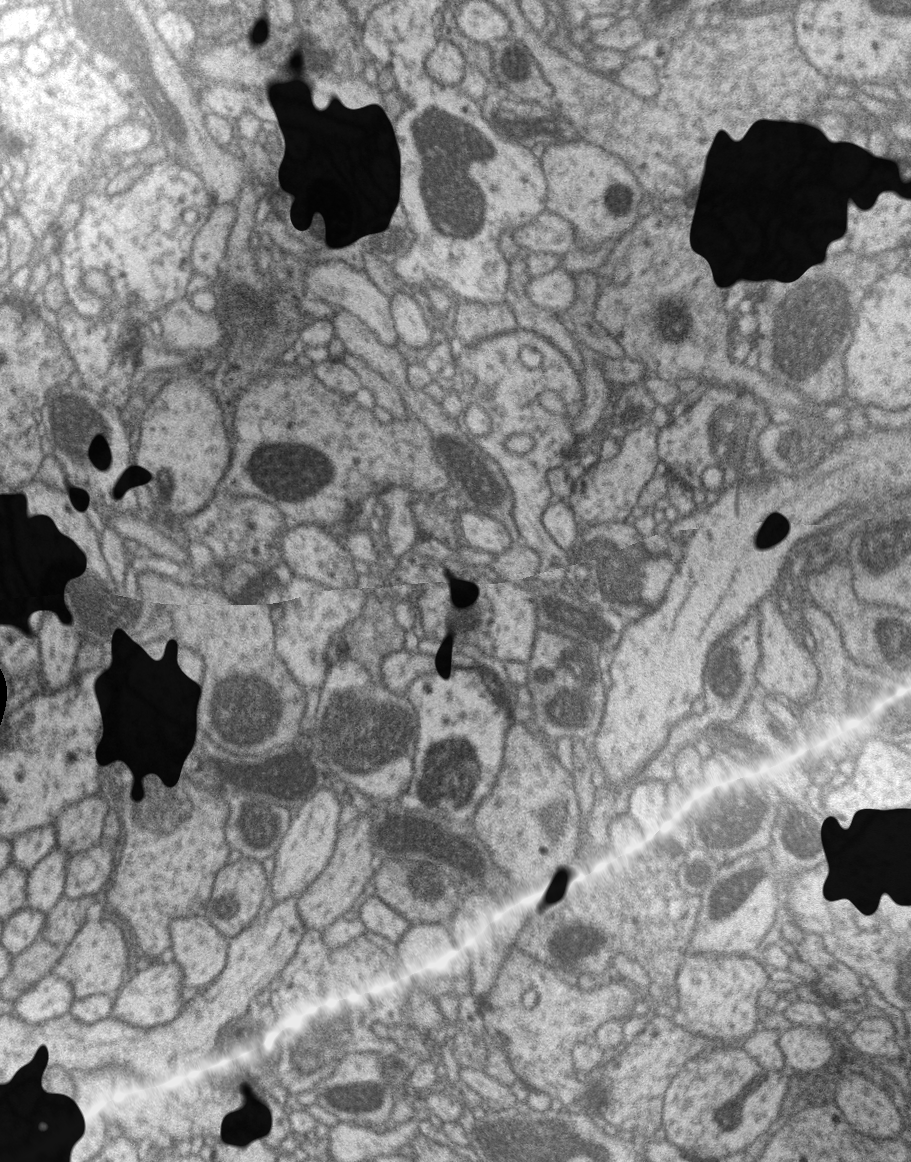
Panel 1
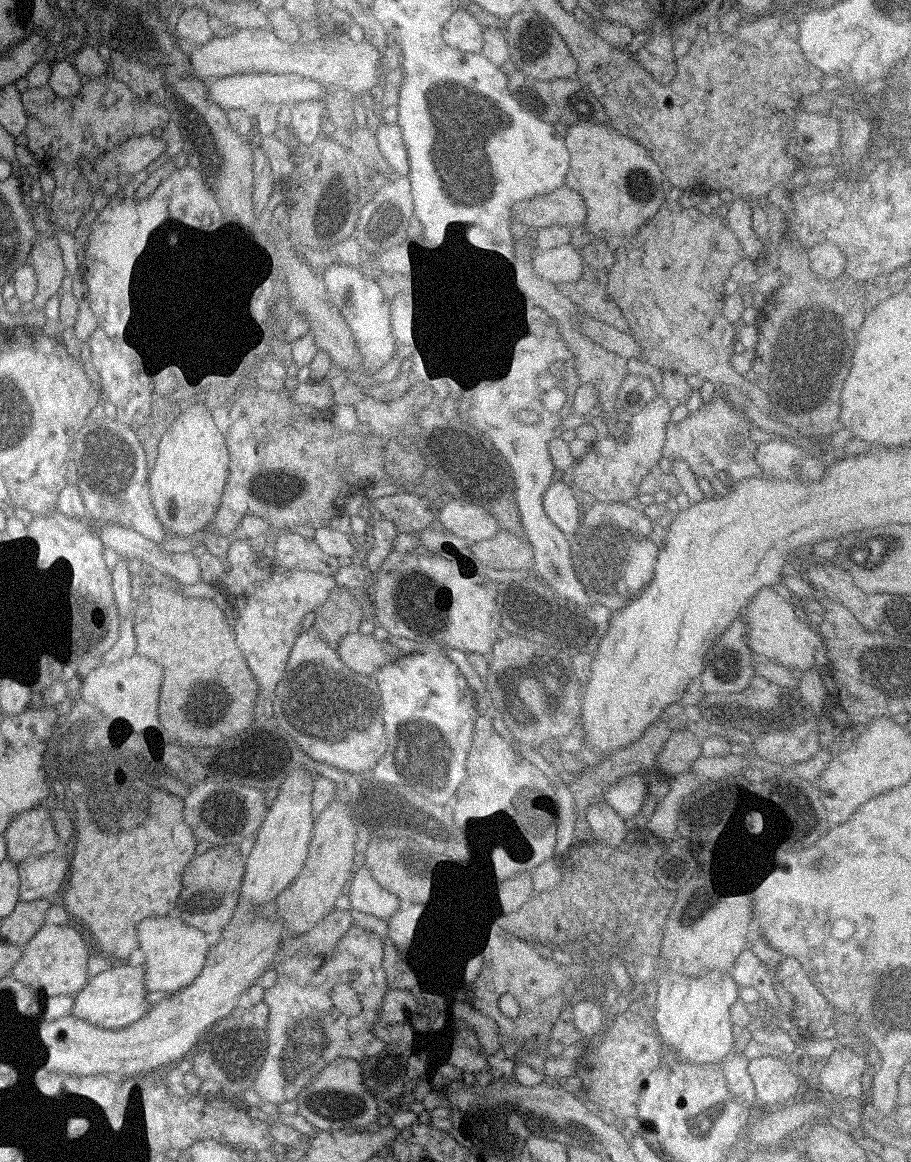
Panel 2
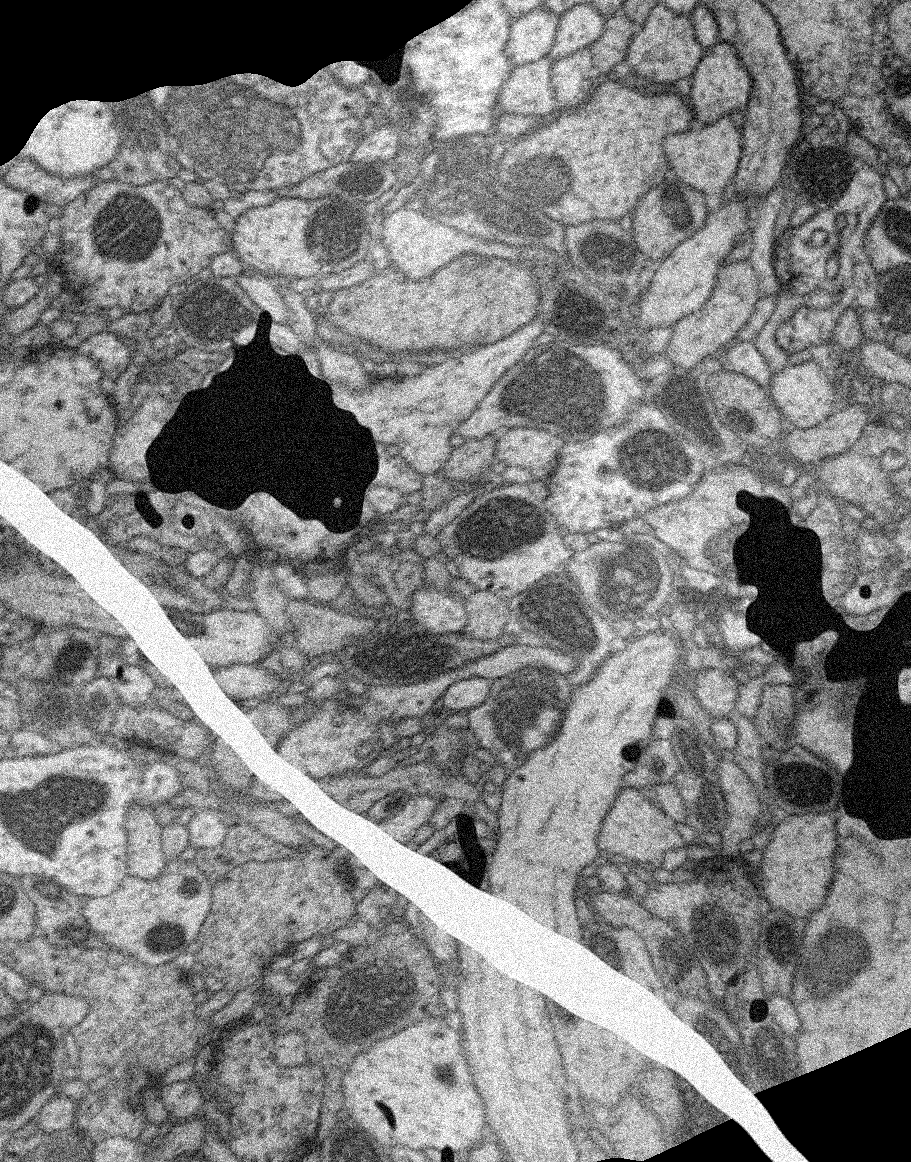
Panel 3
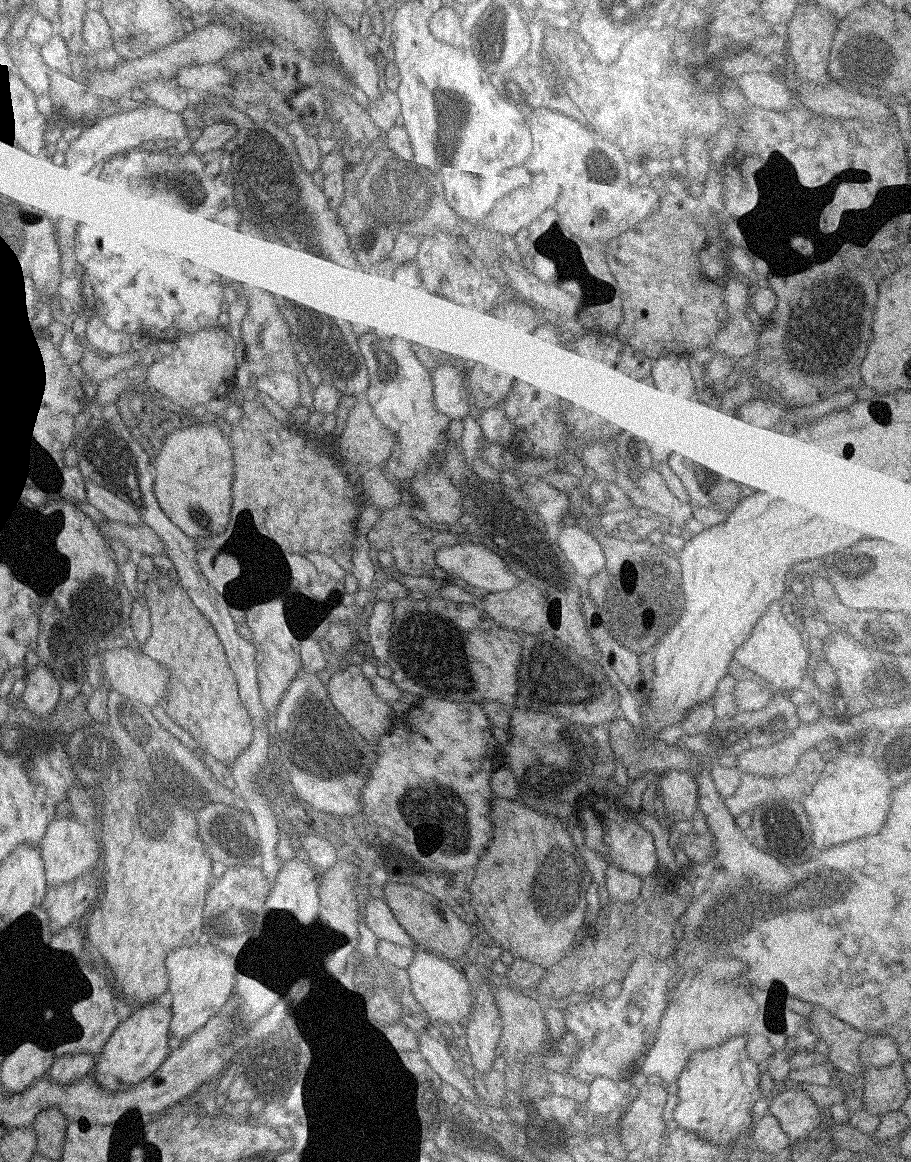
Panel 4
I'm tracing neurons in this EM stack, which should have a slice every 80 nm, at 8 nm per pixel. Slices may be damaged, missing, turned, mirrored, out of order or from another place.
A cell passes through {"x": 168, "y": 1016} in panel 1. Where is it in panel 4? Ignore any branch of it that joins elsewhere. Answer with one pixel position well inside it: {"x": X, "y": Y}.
{"x": 137, "y": 1049}

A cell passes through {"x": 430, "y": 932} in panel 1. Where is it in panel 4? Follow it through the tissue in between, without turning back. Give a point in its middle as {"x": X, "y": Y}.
{"x": 442, "y": 992}

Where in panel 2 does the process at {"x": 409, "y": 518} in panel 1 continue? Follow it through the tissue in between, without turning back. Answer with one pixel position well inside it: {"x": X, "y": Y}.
{"x": 385, "y": 531}

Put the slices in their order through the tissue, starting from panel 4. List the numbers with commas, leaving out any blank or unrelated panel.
4, 3, 2, 1

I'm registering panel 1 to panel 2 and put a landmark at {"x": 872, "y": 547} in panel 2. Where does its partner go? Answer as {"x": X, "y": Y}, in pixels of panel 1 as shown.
{"x": 875, "y": 543}

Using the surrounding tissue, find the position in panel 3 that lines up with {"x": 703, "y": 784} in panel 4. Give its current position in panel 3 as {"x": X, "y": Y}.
{"x": 716, "y": 710}

